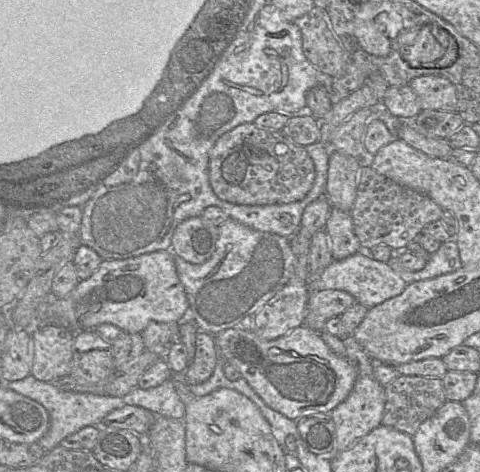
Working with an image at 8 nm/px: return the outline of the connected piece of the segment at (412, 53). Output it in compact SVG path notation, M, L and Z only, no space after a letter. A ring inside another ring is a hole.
M435 24L402 29L396 40L402 58L413 68L447 68L458 56L455 39Z

